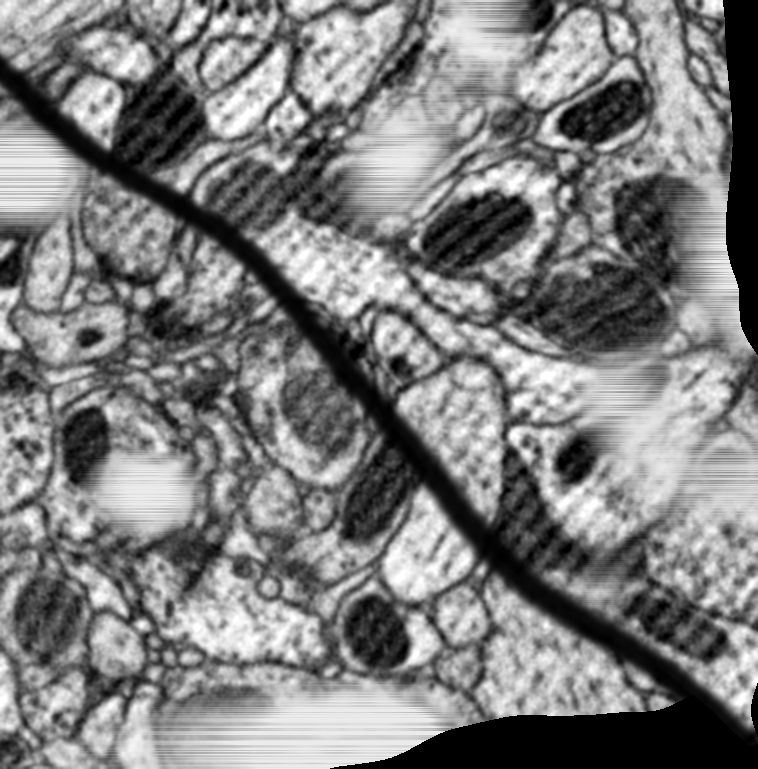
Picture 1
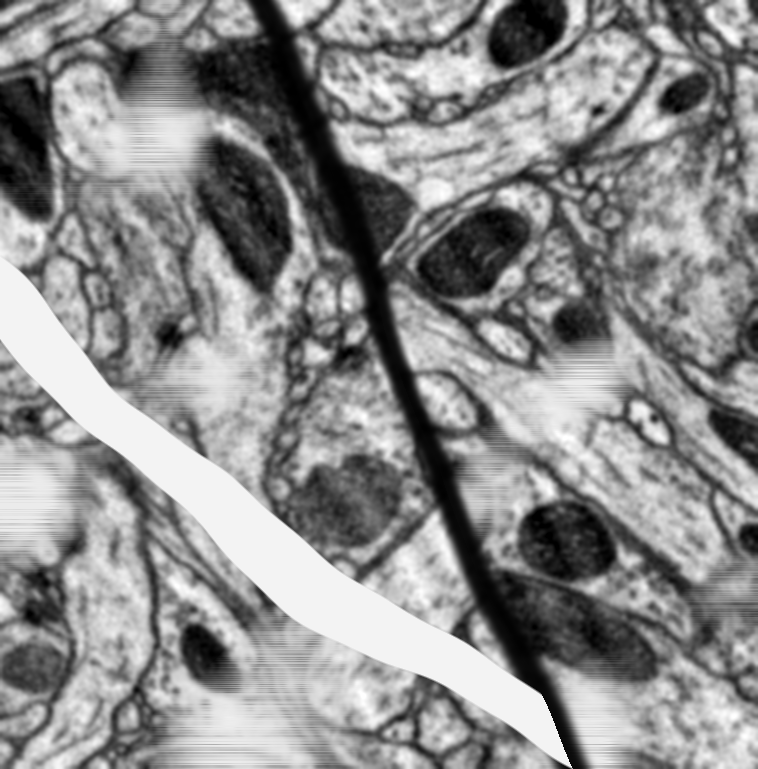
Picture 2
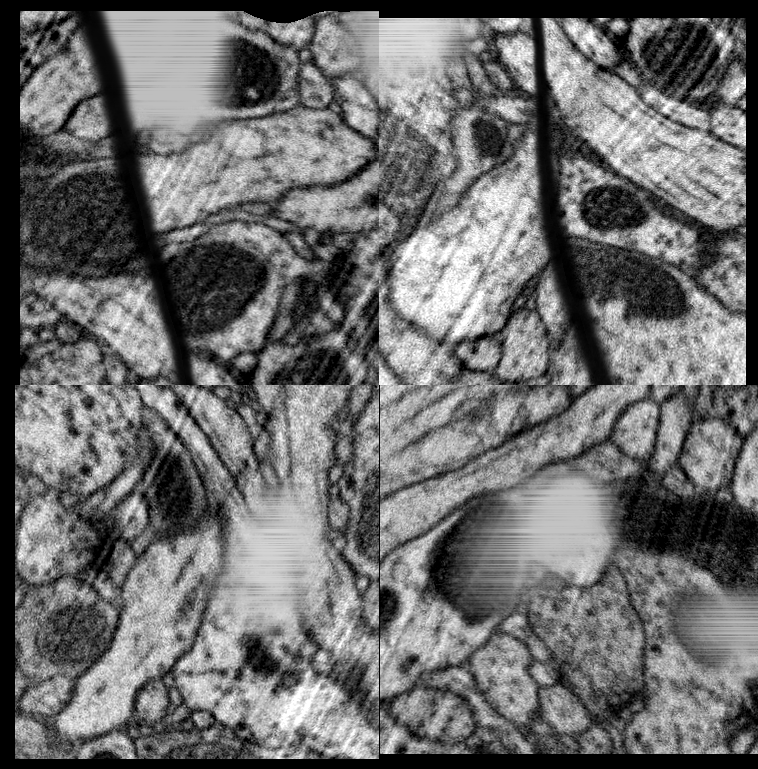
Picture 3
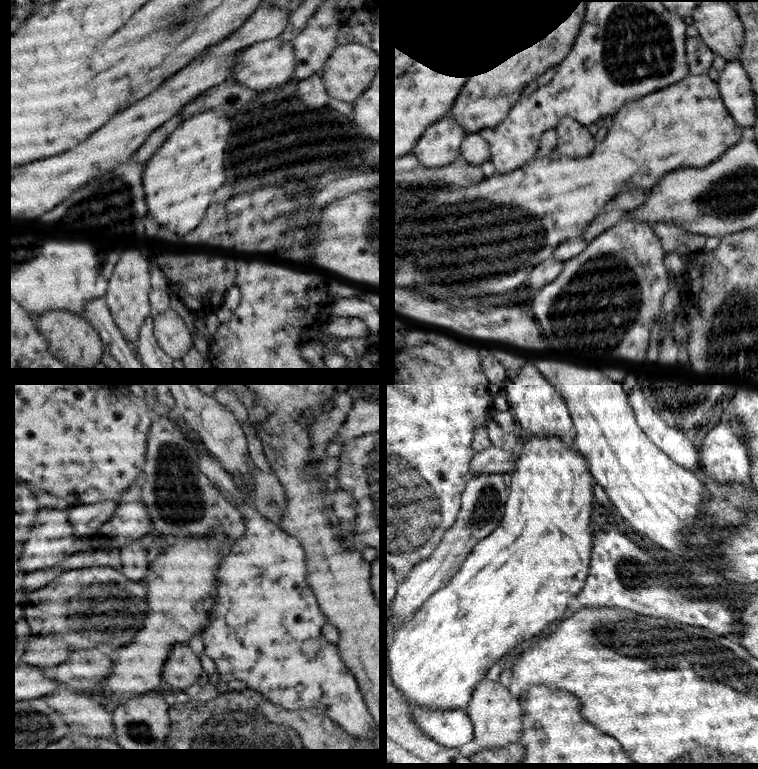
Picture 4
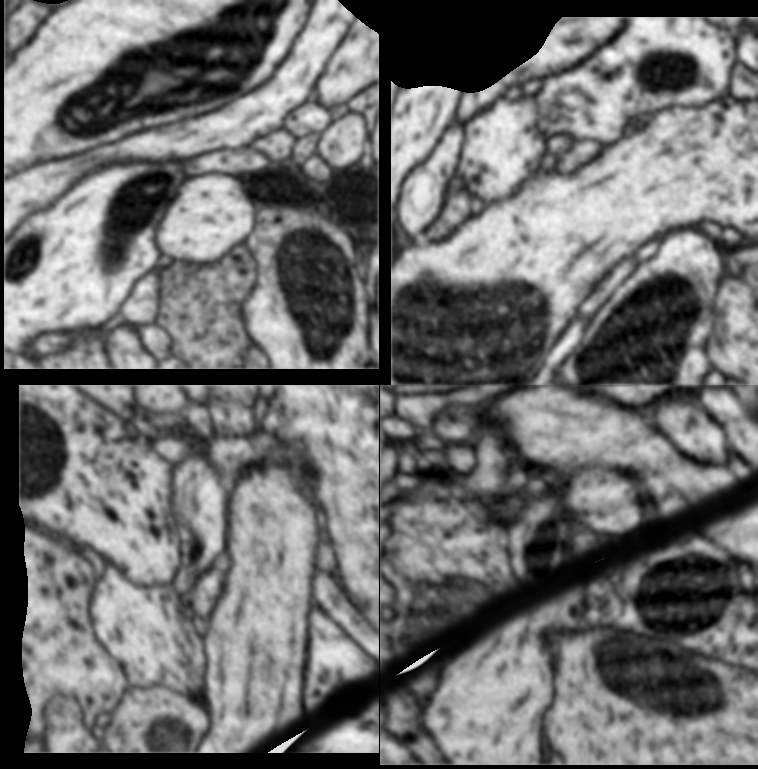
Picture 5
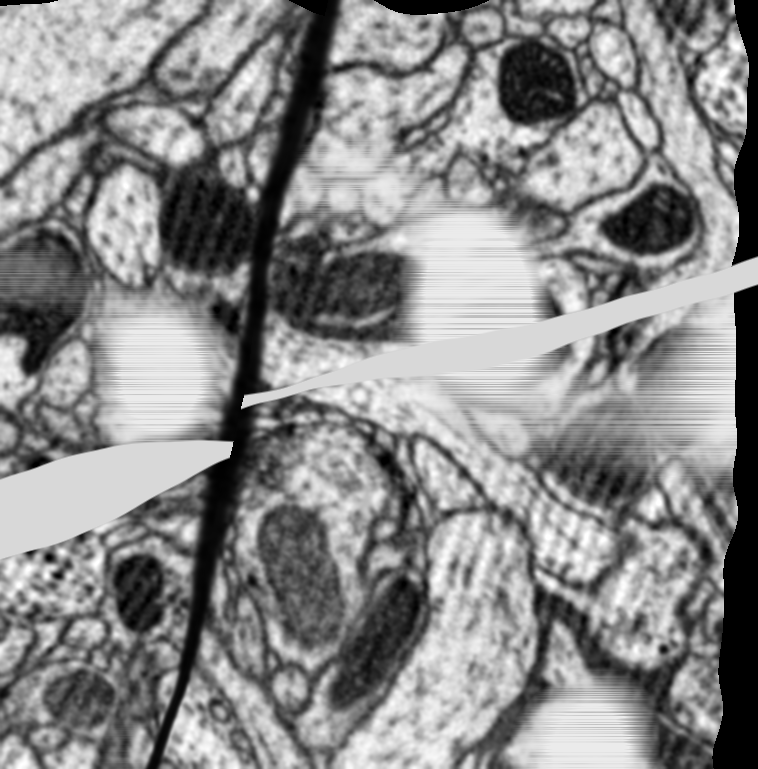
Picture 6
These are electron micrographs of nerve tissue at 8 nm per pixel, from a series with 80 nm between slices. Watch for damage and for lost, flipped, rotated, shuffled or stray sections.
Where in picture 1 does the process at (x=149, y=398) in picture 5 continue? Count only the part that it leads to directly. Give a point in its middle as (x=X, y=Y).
(x=51, y=269)

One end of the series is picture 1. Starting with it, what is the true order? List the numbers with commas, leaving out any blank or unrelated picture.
1, 6, 4, 3, 2, 5

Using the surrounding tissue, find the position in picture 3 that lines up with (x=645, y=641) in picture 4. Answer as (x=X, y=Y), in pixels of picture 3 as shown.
(x=598, y=275)

